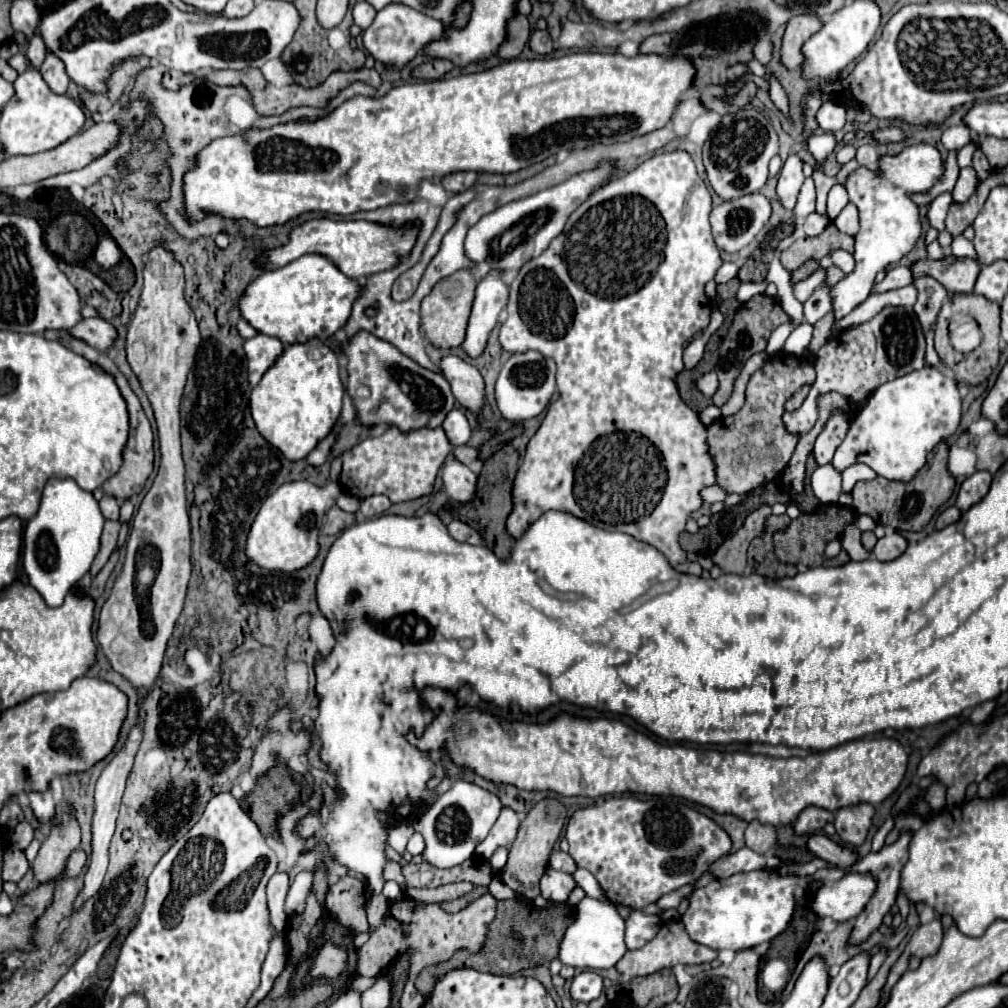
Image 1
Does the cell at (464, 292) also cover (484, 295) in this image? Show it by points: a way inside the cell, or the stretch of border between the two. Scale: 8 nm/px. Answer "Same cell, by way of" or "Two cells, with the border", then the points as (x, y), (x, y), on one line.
Two cells, with the border (462, 347), (462, 343), (465, 341), (468, 321), (470, 318), (472, 305), (475, 299), (475, 290), (478, 282)

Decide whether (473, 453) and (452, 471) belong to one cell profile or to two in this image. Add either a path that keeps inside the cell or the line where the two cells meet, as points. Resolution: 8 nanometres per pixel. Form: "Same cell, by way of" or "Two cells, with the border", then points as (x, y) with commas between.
Two cells, with the border (452, 453), (459, 462), (463, 462), (467, 466), (480, 460)

